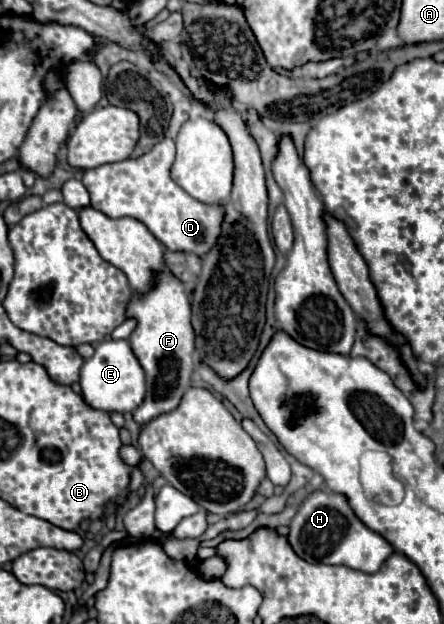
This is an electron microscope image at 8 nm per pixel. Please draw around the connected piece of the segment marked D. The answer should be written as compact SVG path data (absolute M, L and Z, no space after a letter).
M163 138L139 158L127 158L85 170L83 184L91 194L91 206L105 216L131 216L143 222L149 232L169 250L195 252L197 256L203 256L211 250L211 244L215 244L215 236L219 236L219 220L223 220L223 208L203 204L183 192L169 176L173 160L175 142L171 138Z

